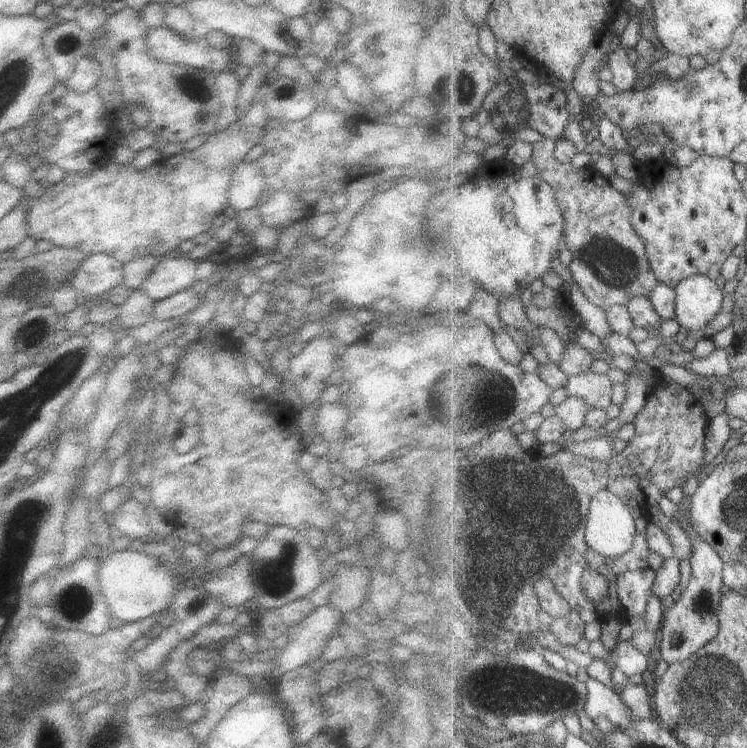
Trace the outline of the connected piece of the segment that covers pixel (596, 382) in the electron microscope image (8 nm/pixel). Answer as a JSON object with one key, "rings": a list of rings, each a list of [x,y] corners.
{"rings":[[[593,371],[568,376],[564,386],[567,396],[581,397],[592,409],[605,409],[611,404],[613,380],[606,373]]]}

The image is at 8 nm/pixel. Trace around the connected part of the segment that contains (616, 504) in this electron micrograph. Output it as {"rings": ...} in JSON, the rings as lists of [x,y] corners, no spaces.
{"rings":[[[598,492],[591,501],[588,512],[588,523],[586,524],[586,541],[589,546],[607,558],[623,560],[633,546],[637,534],[635,528],[635,518],[631,515],[631,510],[627,504],[614,492]]]}

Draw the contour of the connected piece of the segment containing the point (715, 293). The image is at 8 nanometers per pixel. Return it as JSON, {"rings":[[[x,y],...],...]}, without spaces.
{"rings":[[[695,275],[682,280],[674,289],[675,319],[689,332],[707,327],[724,306],[724,289],[711,277]]]}

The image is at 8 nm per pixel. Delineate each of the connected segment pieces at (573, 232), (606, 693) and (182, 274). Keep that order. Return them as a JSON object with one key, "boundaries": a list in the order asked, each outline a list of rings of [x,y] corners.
{"boundaries":[[[[542,137],[534,143],[532,162],[537,168],[537,175],[546,180],[555,190],[557,200],[565,219],[564,240],[565,248],[574,252],[574,259],[570,264],[574,282],[580,286],[585,296],[595,306],[605,311],[616,305],[627,306],[638,296],[651,296],[660,282],[648,257],[646,242],[636,231],[632,223],[632,208],[625,194],[615,190],[608,181],[608,177],[602,176],[599,171],[589,166],[584,169],[573,168],[572,164],[559,162],[554,155],[556,140]]],[[[589,678],[585,712],[591,719],[606,716],[615,729],[626,729],[637,718],[623,702],[620,690]]],[[[181,256],[163,258],[157,262],[137,288],[153,302],[159,302],[182,290],[192,288],[191,285],[196,281],[196,263]]]]}

